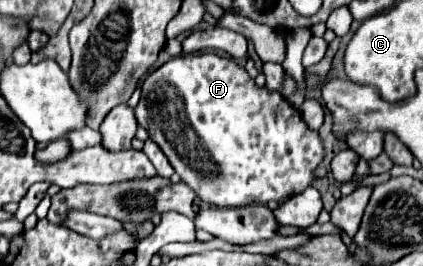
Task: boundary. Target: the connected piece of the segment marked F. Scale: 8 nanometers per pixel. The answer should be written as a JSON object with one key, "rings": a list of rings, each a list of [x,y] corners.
{"rings":[[[216,53],[180,55],[150,73],[142,83],[136,119],[138,125],[148,129],[150,137],[160,145],[174,171],[196,197],[216,207],[266,205],[268,201],[290,199],[316,181],[314,171],[322,165],[326,155],[320,133],[312,131],[280,93],[258,87],[242,65]]]}

